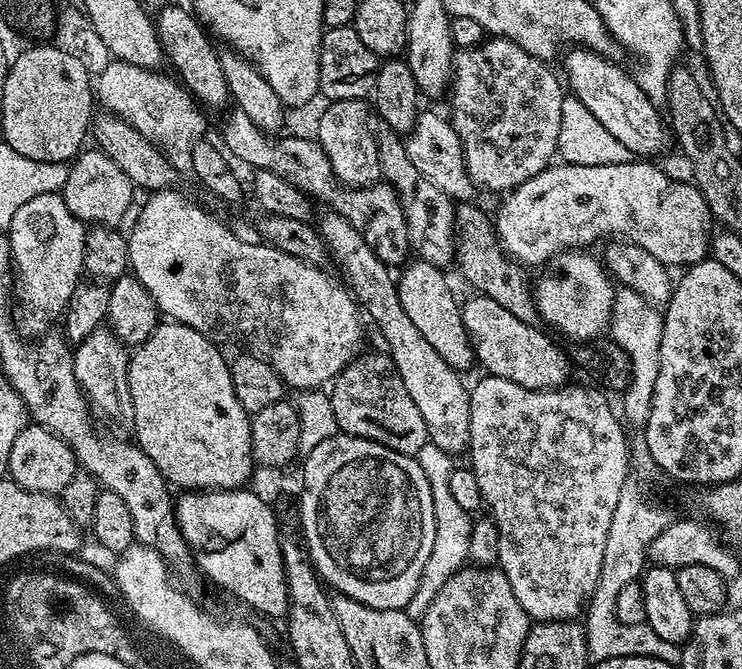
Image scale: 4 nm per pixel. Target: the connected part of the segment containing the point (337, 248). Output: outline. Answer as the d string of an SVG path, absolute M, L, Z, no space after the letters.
M324 210L320 216L320 224L318 223L318 231L328 248L331 263L334 262L340 267L339 275L346 281L353 297L363 307L364 304L368 307L368 316L376 323L376 328L384 339L383 347L387 355L392 357L396 372L402 378L410 398L414 399L415 406L422 413L429 443L451 456L465 453L470 442L469 389L467 383L462 382L461 373L442 362L438 350L434 350L434 346L430 346L430 342L422 338L418 326L410 322L406 310L402 310L402 302L398 302L396 280L388 273L391 272L389 265L383 264L376 257L374 250L366 246L366 238L362 238L362 234L354 230L354 226L346 222L346 218L342 218L342 214Z

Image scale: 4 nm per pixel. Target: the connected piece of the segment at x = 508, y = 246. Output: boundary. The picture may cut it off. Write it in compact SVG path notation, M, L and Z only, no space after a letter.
M633 158L606 166L556 162L534 174L534 178L519 184L501 199L504 201L496 216L494 212L496 238L511 259L525 266L547 265L553 256L559 256L577 246L588 246L591 240L607 232L613 232L616 235L613 237L621 241L642 246L646 254L654 254L654 258L658 258L658 262L665 266L691 266L709 255L714 219L695 183L687 183L671 180L656 162L648 158Z

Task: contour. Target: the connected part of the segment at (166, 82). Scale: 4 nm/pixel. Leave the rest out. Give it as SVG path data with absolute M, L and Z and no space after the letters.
M115 58L107 62L96 78L96 98L102 102L101 107L130 122L160 149L178 174L191 173L193 148L207 133L205 111L179 81L167 78L163 71L141 68Z

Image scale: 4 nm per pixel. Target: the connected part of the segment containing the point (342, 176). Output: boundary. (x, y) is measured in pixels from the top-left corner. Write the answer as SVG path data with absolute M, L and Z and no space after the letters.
M334 100L325 103L324 113L316 124L315 139L319 140L326 158L340 183L350 188L367 188L381 179L378 146L372 136L370 108L364 100Z

